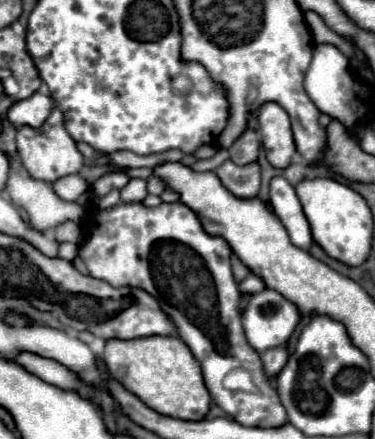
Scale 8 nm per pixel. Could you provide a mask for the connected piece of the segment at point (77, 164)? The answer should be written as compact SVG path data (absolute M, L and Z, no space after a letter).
M57 107L49 115L49 119L43 123L43 127L33 129L25 125L17 129L17 151L29 175L33 179L41 179L47 183L53 183L55 179L61 179L65 175L79 173L85 167L85 157L79 153L71 135L67 135L67 129L63 127L63 113Z

